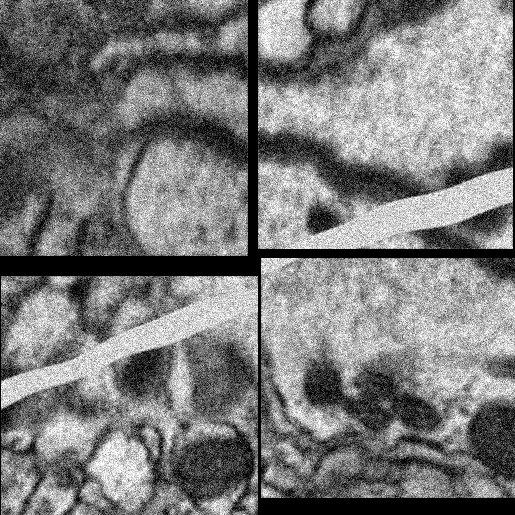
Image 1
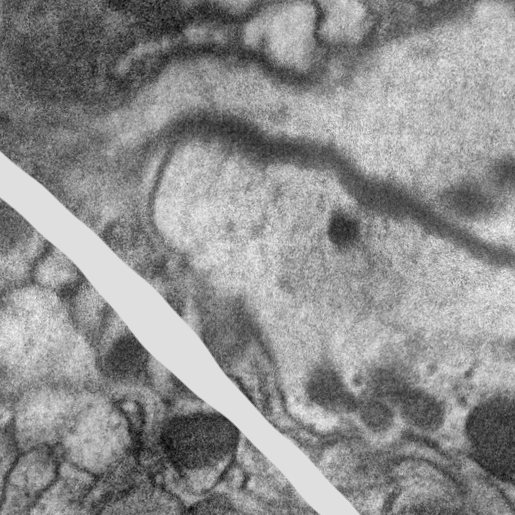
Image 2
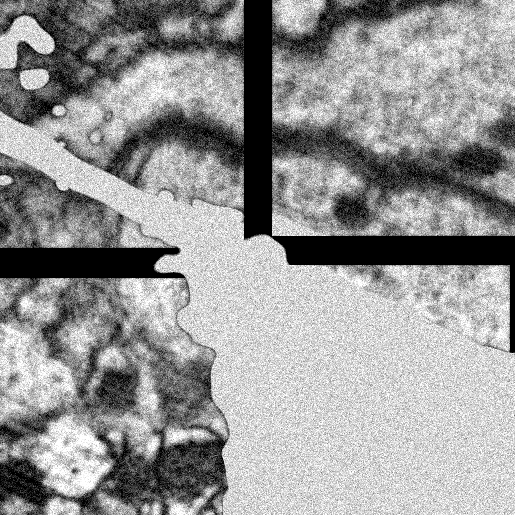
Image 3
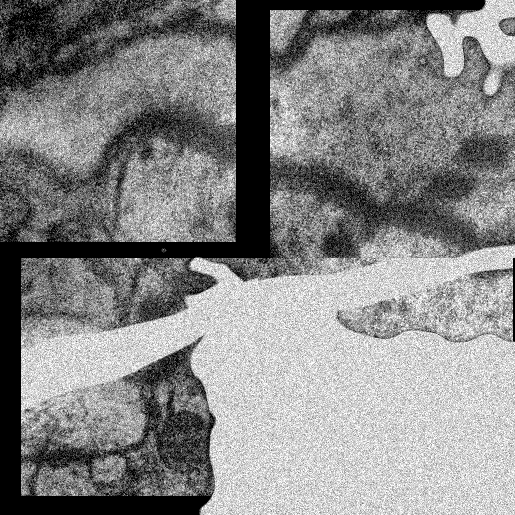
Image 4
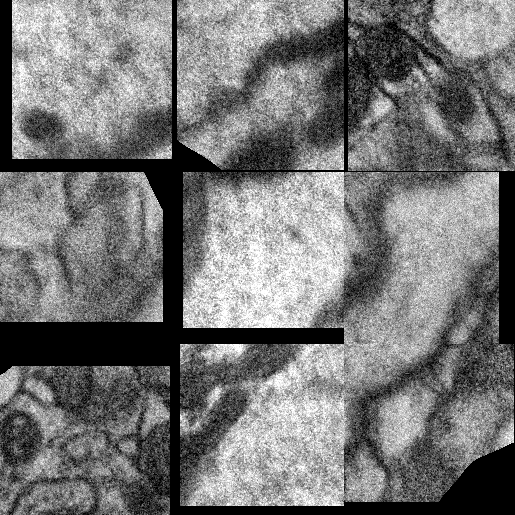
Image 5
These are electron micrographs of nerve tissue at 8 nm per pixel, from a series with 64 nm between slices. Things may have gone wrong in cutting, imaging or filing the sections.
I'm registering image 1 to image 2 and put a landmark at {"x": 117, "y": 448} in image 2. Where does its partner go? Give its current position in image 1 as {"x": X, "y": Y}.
{"x": 135, "y": 477}

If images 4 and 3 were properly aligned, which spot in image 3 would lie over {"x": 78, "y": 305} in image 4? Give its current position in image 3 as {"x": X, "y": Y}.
{"x": 40, "y": 396}

